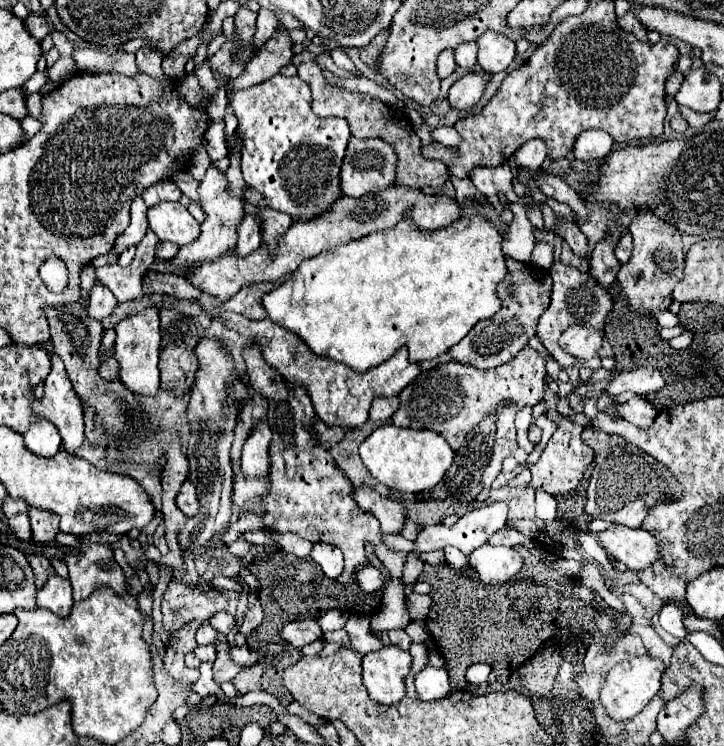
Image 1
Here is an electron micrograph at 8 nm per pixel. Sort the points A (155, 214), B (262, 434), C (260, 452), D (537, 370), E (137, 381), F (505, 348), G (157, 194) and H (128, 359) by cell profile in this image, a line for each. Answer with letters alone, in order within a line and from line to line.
A
B C
D
E H
F
G

